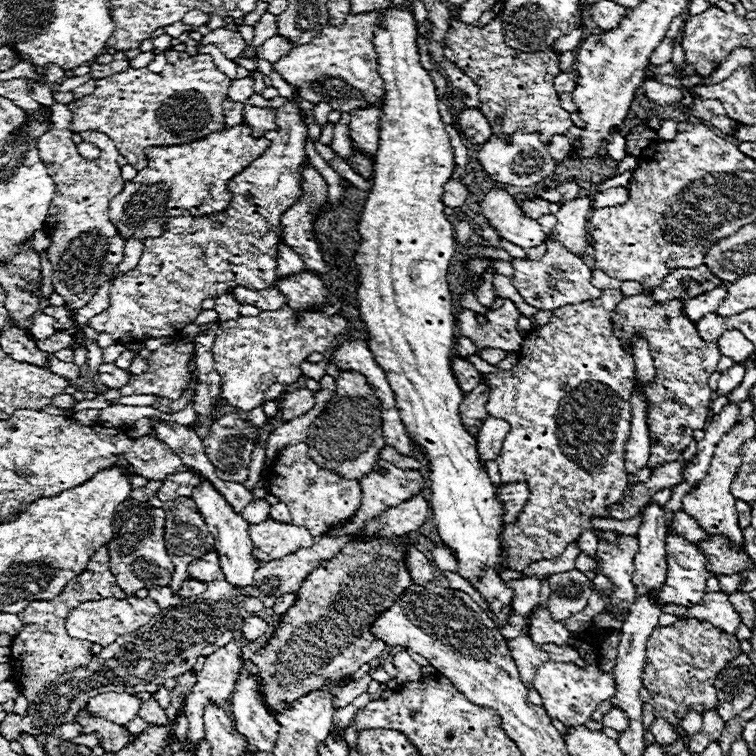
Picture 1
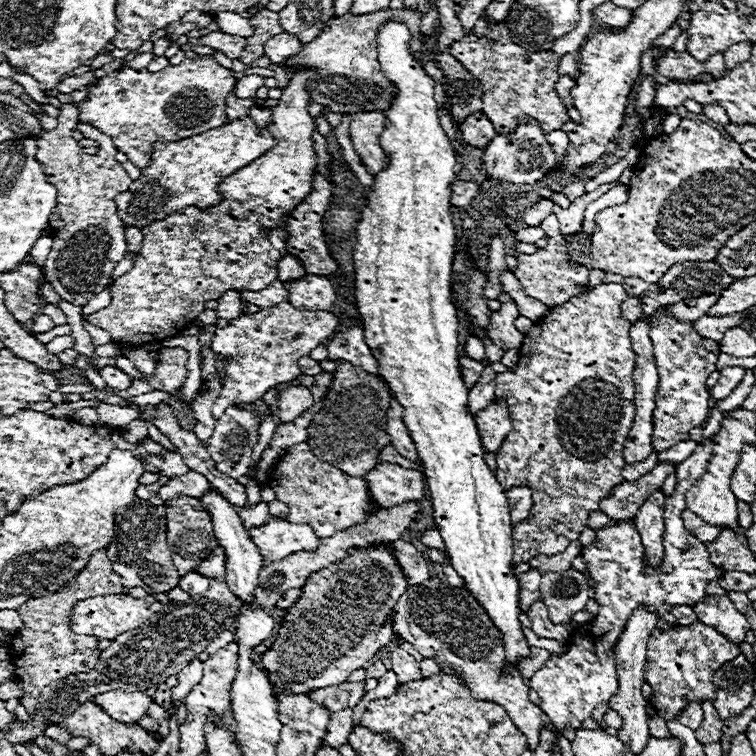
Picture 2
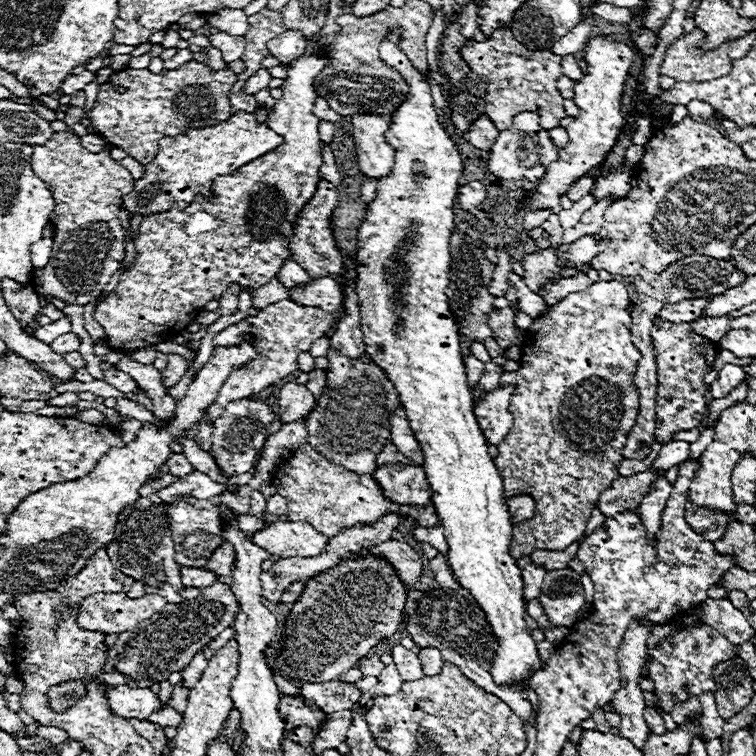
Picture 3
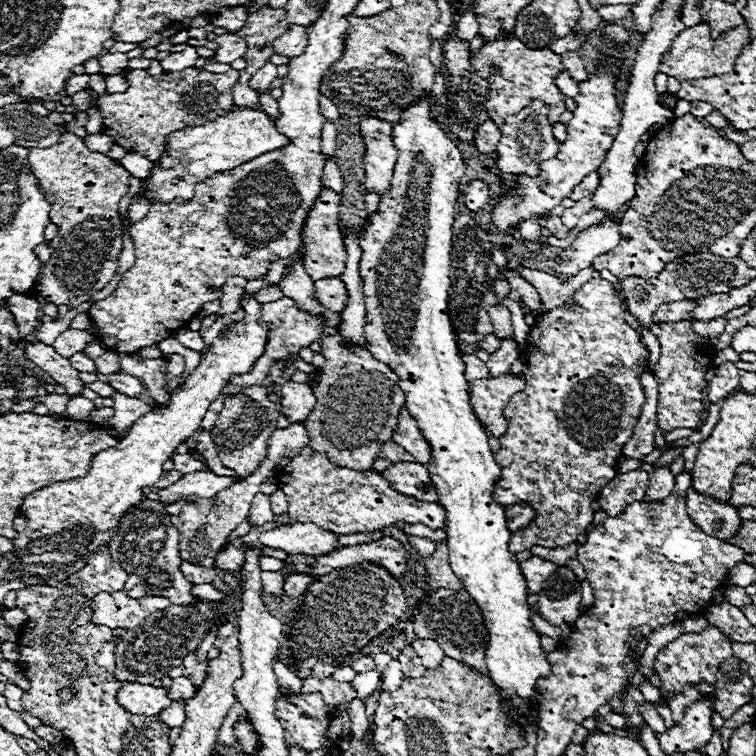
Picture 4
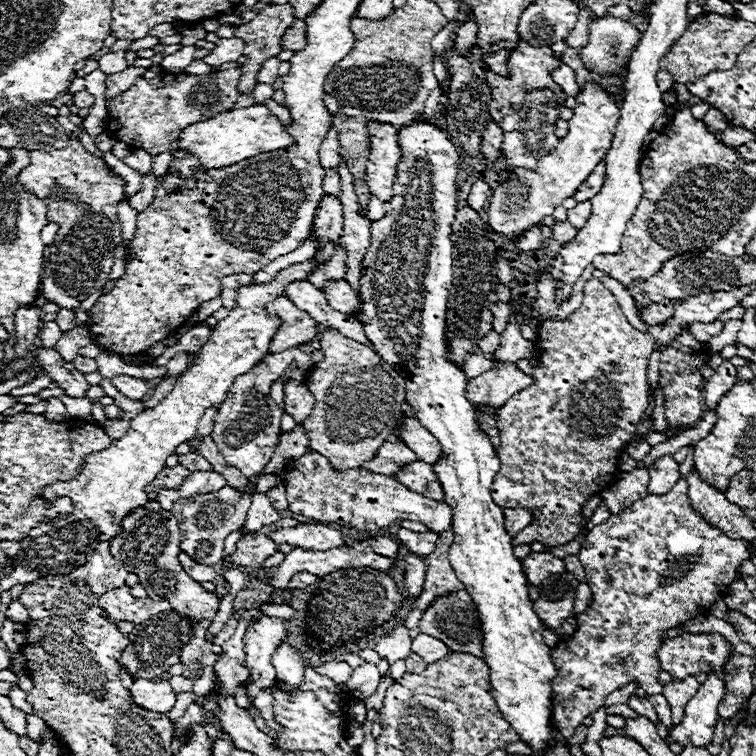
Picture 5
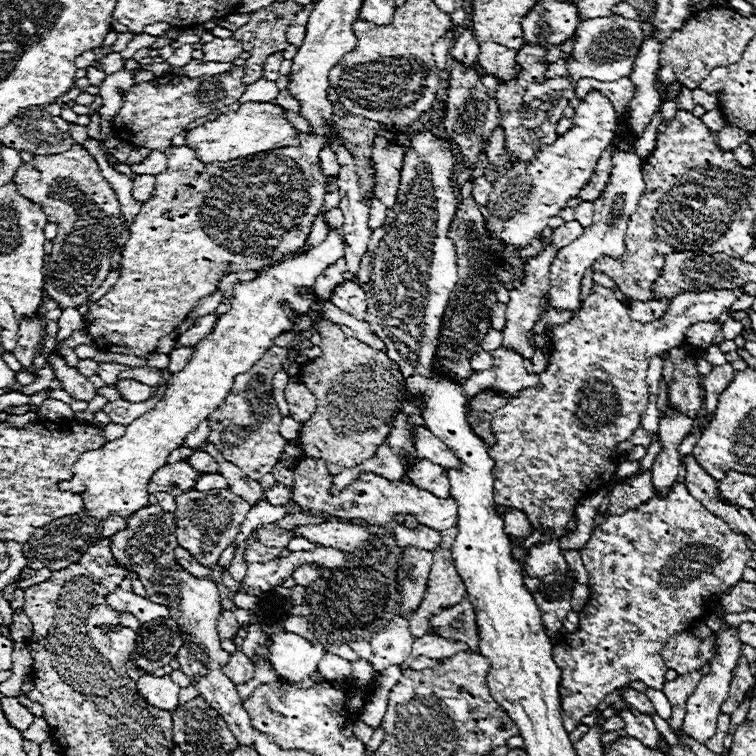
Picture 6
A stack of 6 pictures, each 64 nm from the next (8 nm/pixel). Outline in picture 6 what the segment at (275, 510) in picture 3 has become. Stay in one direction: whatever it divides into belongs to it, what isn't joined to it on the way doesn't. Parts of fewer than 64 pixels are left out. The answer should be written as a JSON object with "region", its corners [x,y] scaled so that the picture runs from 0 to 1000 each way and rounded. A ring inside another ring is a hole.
{"region":[[[365,638],[354,651],[352,651],[352,659],[360,669],[376,669],[384,659],[384,648],[373,640],[373,638]]]}

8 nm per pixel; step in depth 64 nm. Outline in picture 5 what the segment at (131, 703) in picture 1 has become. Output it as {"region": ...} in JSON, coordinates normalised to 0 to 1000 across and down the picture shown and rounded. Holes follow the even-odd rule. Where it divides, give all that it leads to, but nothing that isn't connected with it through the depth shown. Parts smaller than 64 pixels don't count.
{"region":[[[177,899],[175,923],[180,931],[201,939],[201,942],[225,942],[233,931],[233,918],[222,899]]]}

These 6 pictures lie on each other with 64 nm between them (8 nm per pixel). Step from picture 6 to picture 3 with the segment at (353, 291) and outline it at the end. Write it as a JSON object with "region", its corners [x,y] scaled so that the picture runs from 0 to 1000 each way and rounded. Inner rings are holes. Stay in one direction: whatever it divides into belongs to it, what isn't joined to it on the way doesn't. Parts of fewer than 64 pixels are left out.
{"region":[[[418,368],[405,381],[392,381],[384,394],[399,405],[426,407],[431,413],[444,413],[452,405],[452,384],[442,368]]]}

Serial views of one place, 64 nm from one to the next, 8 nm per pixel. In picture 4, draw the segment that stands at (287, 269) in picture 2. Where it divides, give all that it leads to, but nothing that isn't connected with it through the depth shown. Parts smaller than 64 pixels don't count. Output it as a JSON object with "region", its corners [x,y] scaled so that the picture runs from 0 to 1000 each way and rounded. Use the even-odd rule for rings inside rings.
{"region":[[[389,349],[386,357],[370,370],[370,381],[376,392],[384,392],[394,407],[413,413],[413,418],[426,418],[434,431],[439,434],[450,434],[452,431],[452,421],[447,413],[437,413],[434,407],[429,407],[421,397],[418,397],[418,386],[415,386],[415,373],[413,368],[402,360],[399,349]]]}

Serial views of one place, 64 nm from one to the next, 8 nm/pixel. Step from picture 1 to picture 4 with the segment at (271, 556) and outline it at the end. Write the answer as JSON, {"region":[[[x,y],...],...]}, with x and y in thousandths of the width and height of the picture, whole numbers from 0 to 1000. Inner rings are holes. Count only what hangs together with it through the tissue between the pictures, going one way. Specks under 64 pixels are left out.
{"region":[[[389,690],[349,704],[344,717],[354,725],[373,725],[381,733],[429,733],[447,722],[447,706],[410,690]]]}

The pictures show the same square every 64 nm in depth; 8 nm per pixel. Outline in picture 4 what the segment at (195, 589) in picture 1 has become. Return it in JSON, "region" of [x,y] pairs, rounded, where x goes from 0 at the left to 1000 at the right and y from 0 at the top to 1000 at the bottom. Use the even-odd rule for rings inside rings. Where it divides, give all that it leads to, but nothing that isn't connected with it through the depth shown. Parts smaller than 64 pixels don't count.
{"region":[[[241,741],[238,751],[241,751],[241,759],[243,759],[254,772],[280,772],[280,770],[286,767],[286,754],[283,754],[283,751],[251,746],[251,743],[246,743],[246,741]]]}

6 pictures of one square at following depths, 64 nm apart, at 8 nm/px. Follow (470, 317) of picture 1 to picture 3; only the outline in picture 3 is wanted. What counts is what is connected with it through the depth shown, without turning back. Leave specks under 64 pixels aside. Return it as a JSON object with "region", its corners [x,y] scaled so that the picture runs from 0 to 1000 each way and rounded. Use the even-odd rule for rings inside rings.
{"region":[[[653,407],[647,415],[647,431],[651,434],[653,450],[664,460],[688,455],[688,447],[683,444],[683,437],[680,437],[680,413],[675,407],[664,407],[664,410]]]}

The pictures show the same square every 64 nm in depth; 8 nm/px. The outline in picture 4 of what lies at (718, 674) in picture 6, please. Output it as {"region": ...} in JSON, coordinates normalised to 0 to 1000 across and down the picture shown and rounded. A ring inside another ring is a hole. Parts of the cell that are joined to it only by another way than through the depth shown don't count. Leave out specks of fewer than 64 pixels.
{"region":[[[926,921],[907,942],[905,952],[897,955],[892,963],[881,966],[870,974],[876,992],[881,997],[889,995],[910,995],[934,987],[944,971],[942,963],[942,942],[944,942],[947,923]]]}

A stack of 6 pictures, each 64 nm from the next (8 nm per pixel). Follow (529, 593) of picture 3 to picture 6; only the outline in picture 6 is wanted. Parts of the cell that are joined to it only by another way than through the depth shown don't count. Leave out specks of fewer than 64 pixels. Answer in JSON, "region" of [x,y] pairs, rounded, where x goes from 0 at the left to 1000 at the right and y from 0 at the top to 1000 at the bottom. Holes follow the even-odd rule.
{"region":[[[725,714],[725,717],[704,722],[690,749],[693,749],[693,757],[706,765],[717,765],[722,759],[749,759],[751,757],[751,746],[741,728],[741,714]]]}

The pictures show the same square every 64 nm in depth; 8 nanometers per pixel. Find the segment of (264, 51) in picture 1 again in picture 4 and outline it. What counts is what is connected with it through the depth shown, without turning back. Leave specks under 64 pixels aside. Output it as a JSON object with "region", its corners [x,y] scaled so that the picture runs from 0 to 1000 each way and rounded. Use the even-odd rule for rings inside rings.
{"region":[[[384,34],[376,48],[362,56],[365,71],[376,71],[381,77],[397,74],[405,63],[405,37],[402,34]]]}

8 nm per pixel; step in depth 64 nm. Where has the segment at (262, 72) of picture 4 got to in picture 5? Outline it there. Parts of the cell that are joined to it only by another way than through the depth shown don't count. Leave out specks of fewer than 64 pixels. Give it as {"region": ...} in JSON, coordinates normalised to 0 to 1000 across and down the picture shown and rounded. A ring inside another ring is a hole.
{"region":[[[365,74],[357,77],[357,79],[352,79],[352,85],[347,85],[347,90],[341,95],[341,108],[360,111],[368,103],[368,87],[370,87],[370,79]]]}

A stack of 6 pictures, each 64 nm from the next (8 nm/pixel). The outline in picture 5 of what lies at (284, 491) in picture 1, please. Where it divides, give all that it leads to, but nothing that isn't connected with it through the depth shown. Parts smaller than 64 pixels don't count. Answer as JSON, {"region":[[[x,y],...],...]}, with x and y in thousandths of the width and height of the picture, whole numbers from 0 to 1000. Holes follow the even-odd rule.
{"region":[[[407,595],[394,608],[386,608],[378,616],[373,632],[381,651],[381,672],[389,680],[399,680],[423,690],[437,690],[468,701],[503,701],[526,685],[558,690],[574,704],[587,704],[598,696],[598,672],[590,664],[563,659],[513,630],[484,624],[479,619],[444,624],[421,598]]]}

